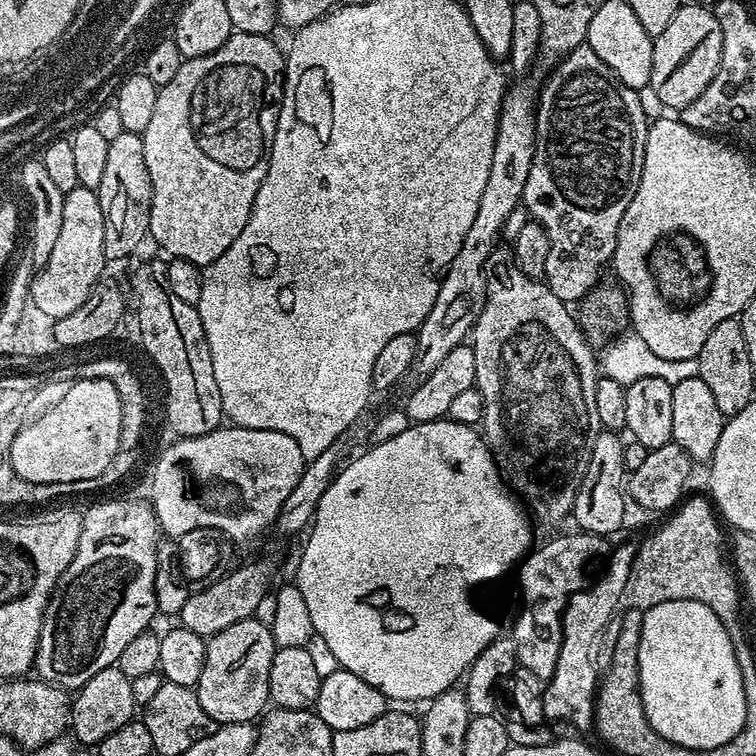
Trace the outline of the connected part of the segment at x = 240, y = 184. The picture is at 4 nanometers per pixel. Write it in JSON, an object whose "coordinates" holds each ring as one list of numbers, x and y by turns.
{"coordinates":[[233,31,232,37,218,50,205,56,187,58,182,66,178,66,178,74,166,82,156,93,154,114,150,118,150,126,143,132,144,153,146,154,146,170,150,170,150,186,152,187,152,205,150,206,150,226,148,227,151,239,157,240,169,253,169,257,186,262,194,262,201,266,213,264,219,256,226,254,226,250,242,234,246,222,250,218,250,210,254,206,254,198,262,186,262,178,266,178,268,157,274,142,274,130,280,113,280,100,284,96,284,65,285,53,282,48,272,41,271,35,259,36]]}

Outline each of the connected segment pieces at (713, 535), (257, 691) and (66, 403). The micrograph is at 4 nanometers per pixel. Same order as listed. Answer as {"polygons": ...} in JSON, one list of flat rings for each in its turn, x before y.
{"polygons":[[[690,496,667,517,669,520,661,528,654,529,640,540,644,546,642,569,651,576,636,595,641,609,675,600,693,600,702,602,702,606,742,604,742,589,726,555,726,536,724,540,718,513,711,499]],[[254,618,236,622,207,637,206,662,195,689,198,702,202,702,202,710,206,710,217,725,247,724,265,711,264,703,267,705,270,700,270,668,276,649,271,627]],[[106,380,82,381,70,388,62,402,44,412,32,423,27,424,13,440,11,465,17,476,26,482,52,484,62,482,82,482,98,478,110,460,122,447,119,435,122,434,122,402,118,390]]]}

